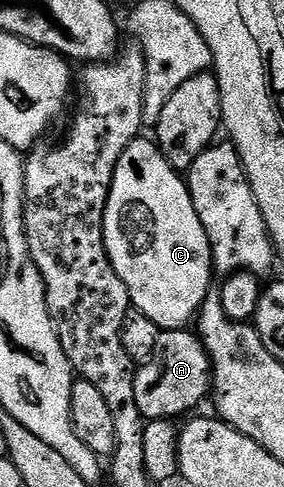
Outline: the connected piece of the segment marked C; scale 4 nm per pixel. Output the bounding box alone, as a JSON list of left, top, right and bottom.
[105,135,215,330]

